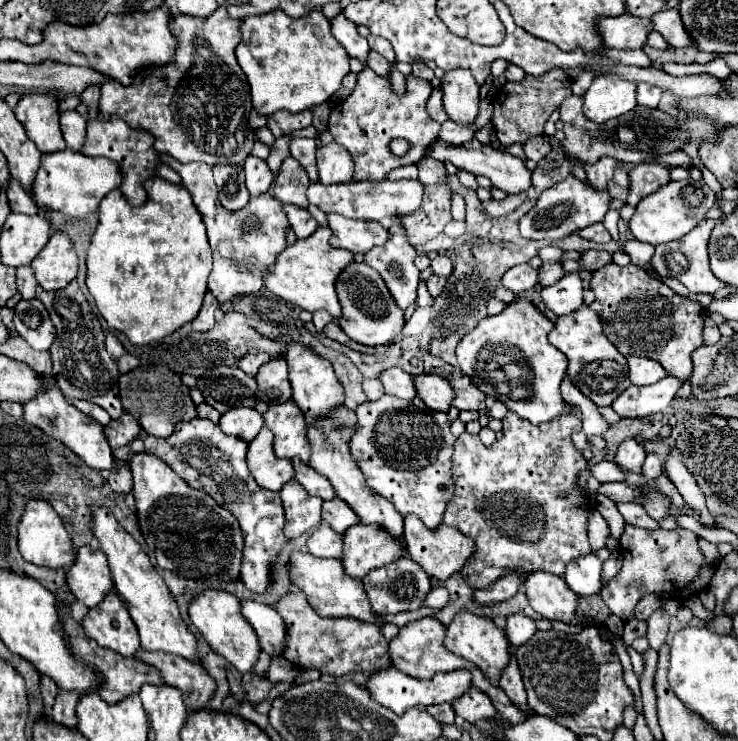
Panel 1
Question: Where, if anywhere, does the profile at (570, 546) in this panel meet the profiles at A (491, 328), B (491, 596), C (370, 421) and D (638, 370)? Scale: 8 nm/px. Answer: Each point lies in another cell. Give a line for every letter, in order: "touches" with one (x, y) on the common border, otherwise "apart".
A: touches (539, 423)
B: touches (498, 579)
C: touches (453, 480)
D: apart

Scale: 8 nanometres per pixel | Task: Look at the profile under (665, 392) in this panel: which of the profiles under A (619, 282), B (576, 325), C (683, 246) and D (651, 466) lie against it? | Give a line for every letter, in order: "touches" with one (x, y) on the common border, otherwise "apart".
A: touches (676, 377)
B: touches (619, 395)
C: apart
D: apart

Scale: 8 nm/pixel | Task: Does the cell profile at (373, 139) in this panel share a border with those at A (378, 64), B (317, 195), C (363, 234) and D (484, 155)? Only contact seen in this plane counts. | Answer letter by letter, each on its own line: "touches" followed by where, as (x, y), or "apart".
A: touches (376, 73)
B: touches (370, 181)
C: apart
D: touches (429, 145)

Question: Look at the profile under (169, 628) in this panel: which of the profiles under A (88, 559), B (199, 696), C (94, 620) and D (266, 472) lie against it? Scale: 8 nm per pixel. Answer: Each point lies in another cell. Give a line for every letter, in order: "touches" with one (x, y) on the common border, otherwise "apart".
A: touches (108, 568)
B: touches (171, 654)
C: touches (130, 616)
D: apart

